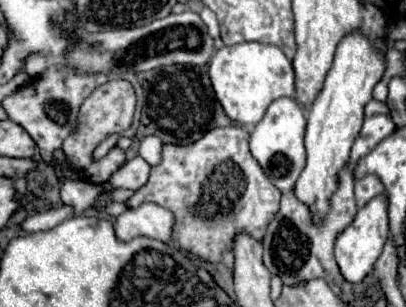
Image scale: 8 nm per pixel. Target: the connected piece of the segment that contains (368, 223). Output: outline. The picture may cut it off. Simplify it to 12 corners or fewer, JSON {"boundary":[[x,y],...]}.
{"boundary":[[387,198],[369,200],[335,242],[349,284],[371,274],[389,236]]}

